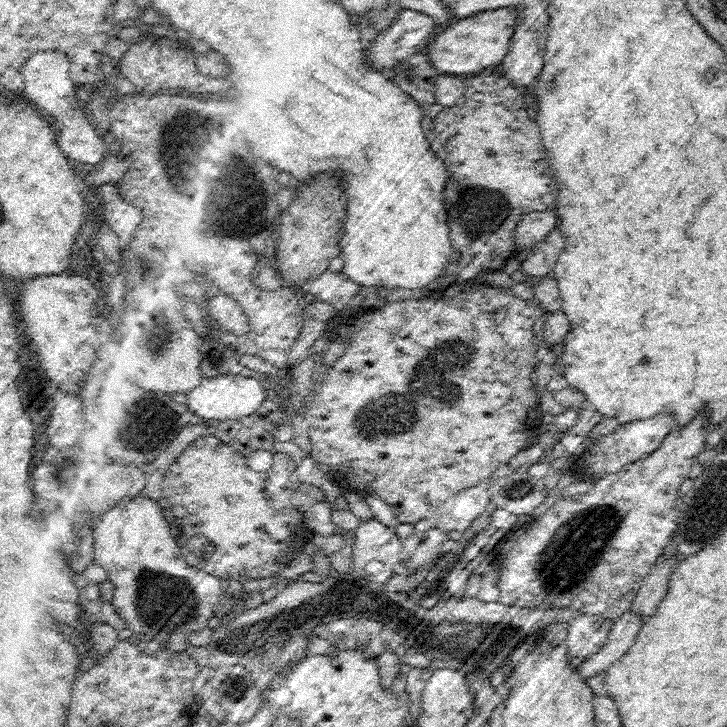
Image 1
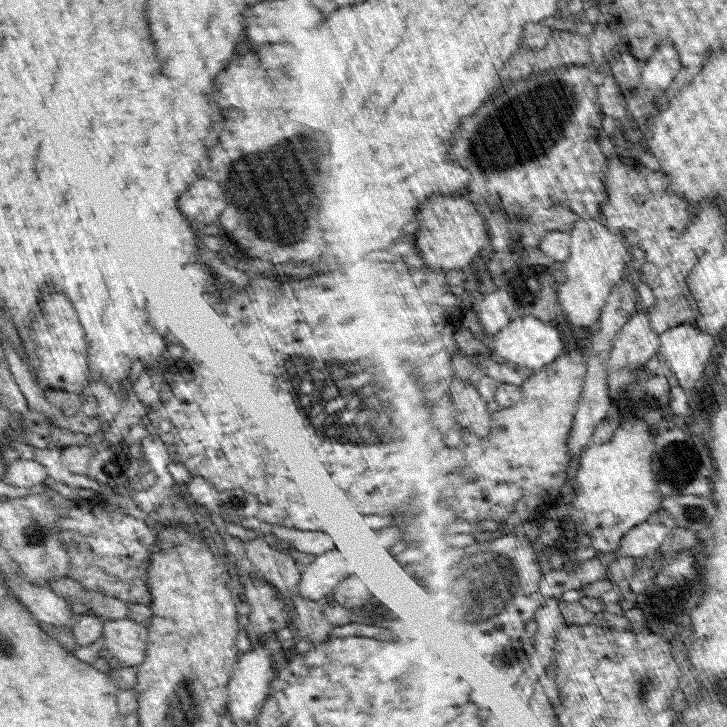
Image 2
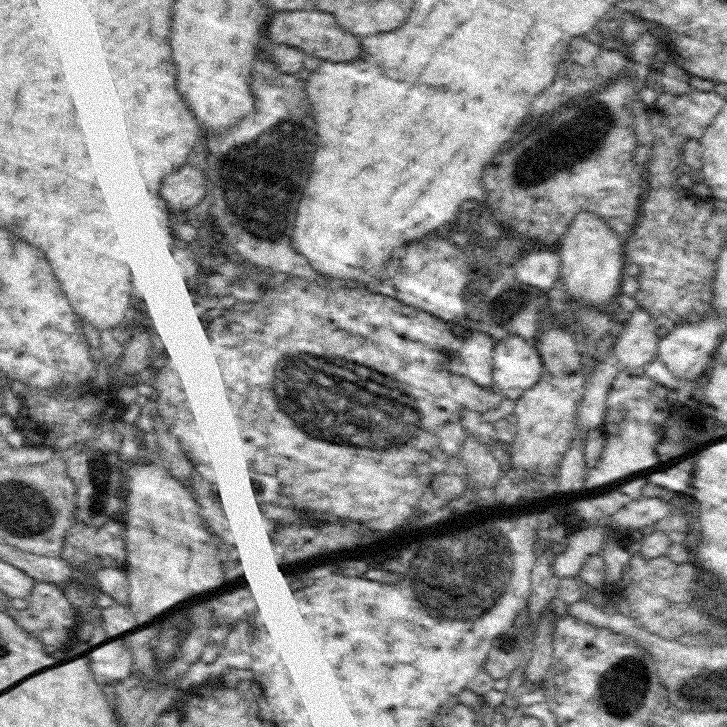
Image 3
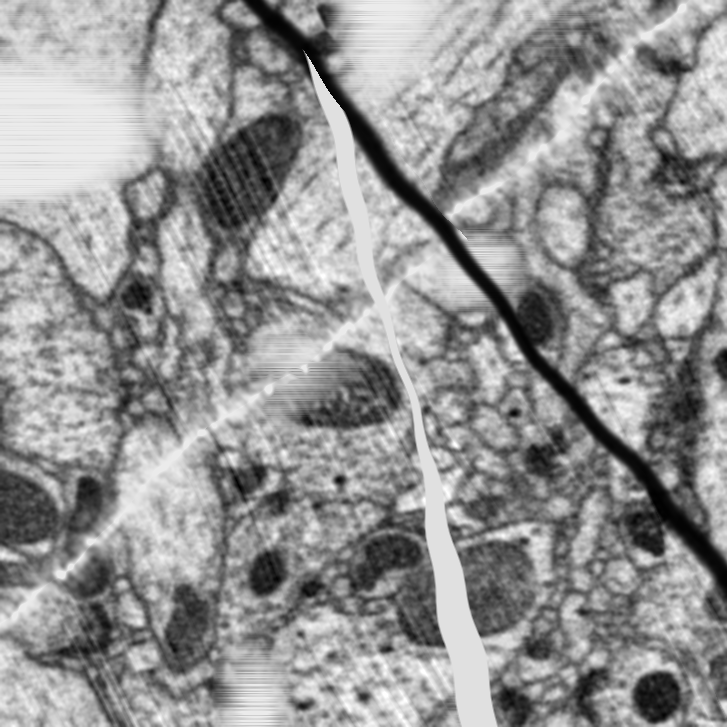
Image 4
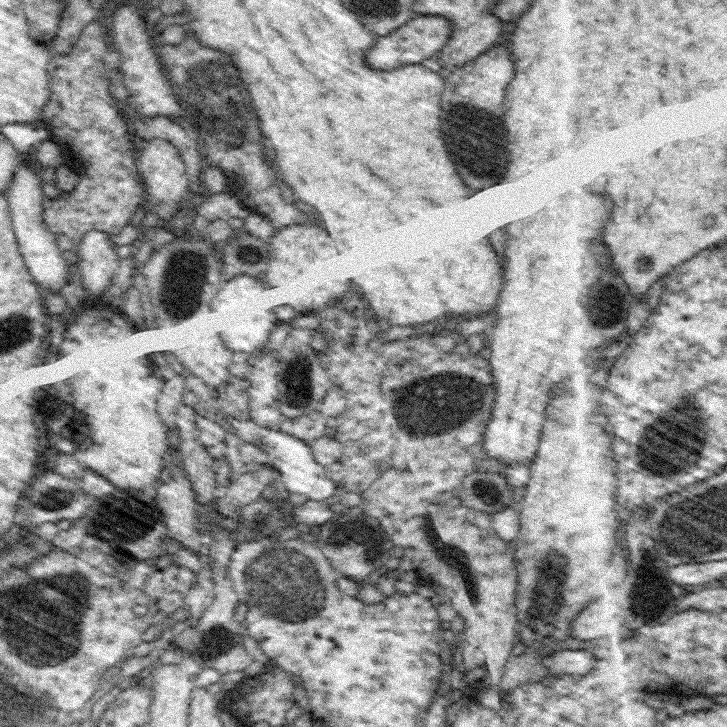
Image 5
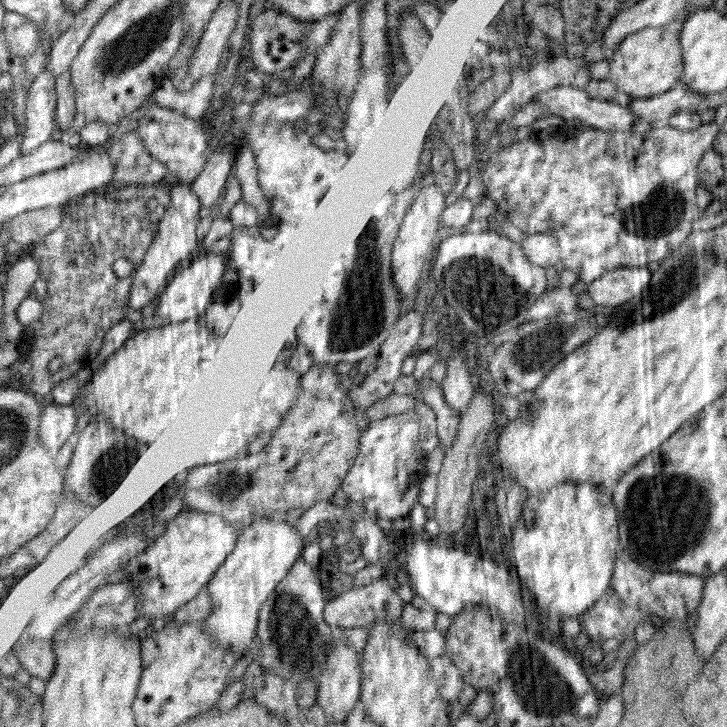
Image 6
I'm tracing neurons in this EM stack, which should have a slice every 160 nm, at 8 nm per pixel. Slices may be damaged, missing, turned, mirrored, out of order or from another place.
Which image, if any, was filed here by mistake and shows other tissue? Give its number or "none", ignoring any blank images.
6

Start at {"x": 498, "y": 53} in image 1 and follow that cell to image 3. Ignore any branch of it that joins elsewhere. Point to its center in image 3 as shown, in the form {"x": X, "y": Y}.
{"x": 317, "y": 33}

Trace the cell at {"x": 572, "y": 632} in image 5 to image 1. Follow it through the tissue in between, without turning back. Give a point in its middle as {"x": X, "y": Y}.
{"x": 587, "y": 632}

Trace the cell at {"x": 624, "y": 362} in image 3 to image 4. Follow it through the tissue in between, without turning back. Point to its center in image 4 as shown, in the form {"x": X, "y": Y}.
{"x": 633, "y": 293}

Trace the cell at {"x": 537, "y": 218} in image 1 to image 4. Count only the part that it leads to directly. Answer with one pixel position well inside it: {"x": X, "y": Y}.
{"x": 147, "y": 198}

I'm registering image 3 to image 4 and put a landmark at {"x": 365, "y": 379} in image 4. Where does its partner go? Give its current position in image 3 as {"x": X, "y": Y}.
{"x": 369, "y": 391}

